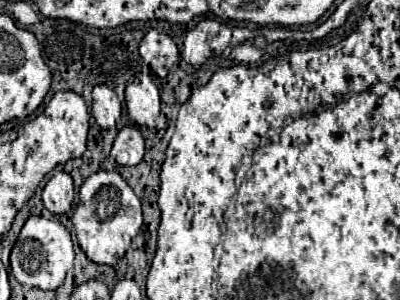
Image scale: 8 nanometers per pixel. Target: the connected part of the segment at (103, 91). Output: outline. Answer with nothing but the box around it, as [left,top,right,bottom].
[93,85,121,129]

